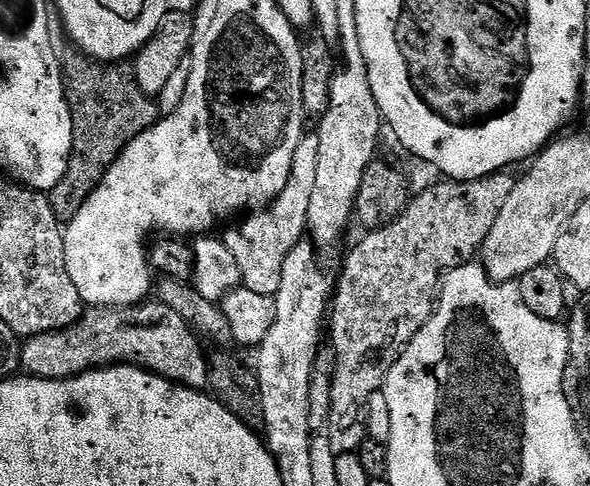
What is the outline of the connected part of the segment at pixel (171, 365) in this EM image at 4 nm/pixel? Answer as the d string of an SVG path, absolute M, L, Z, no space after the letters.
M157 299L147 300L140 305L129 307L90 307L83 312L82 318L66 329L57 329L55 333L41 333L25 338L22 345L21 368L29 376L43 377L49 381L66 381L89 369L104 369L107 365L135 365L138 369L147 369L157 377L186 385L190 389L205 390L209 386L209 363L207 350L202 350L203 342L172 307L163 305Z

